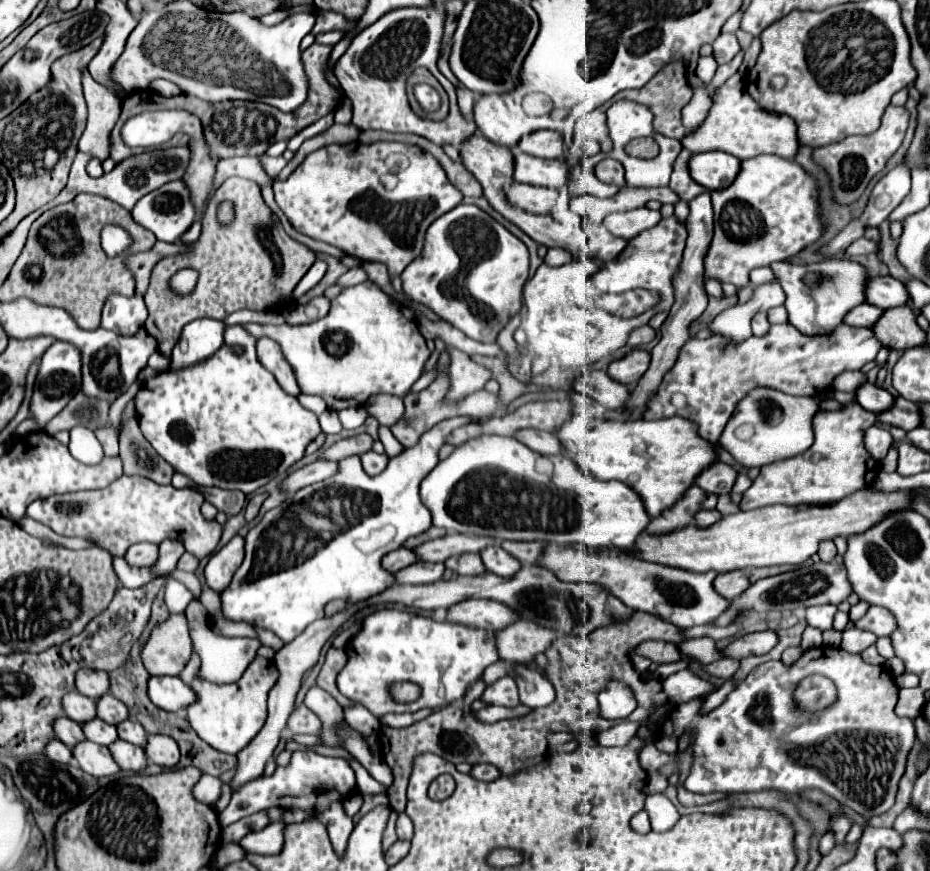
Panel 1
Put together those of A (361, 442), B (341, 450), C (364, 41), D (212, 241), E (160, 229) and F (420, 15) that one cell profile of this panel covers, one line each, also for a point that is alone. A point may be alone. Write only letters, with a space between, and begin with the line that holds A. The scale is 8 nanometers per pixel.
A B
C F
D
E

